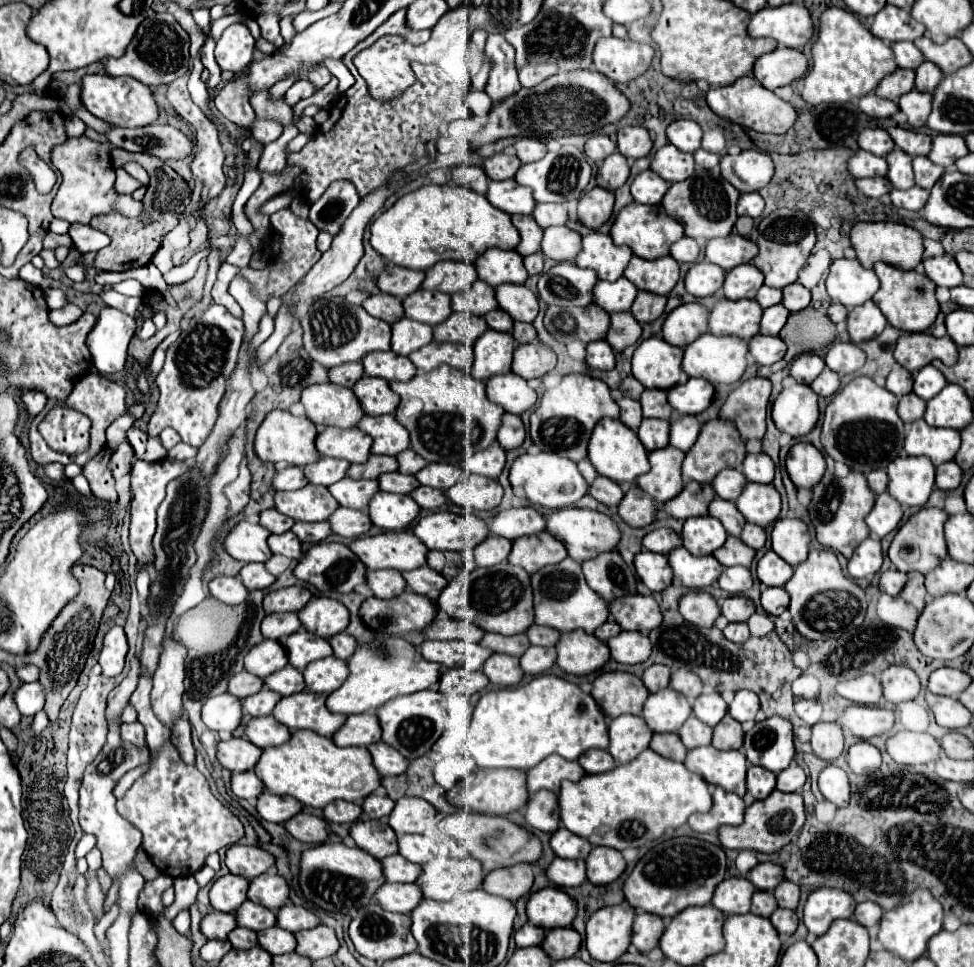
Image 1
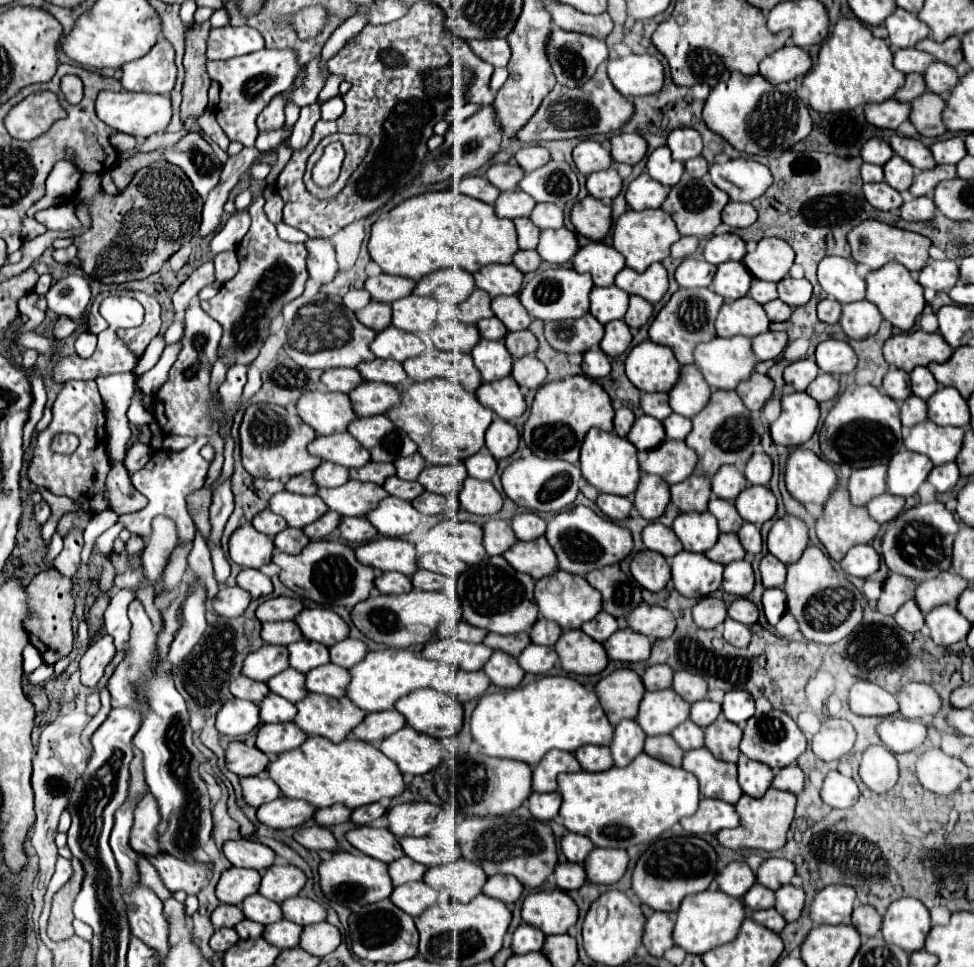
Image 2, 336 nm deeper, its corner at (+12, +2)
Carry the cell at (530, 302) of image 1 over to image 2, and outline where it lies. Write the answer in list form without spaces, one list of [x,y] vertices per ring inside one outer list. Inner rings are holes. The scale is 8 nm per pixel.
[[[497,296],[491,300],[491,310],[507,330],[525,330],[531,324],[531,316],[519,302],[519,296]]]

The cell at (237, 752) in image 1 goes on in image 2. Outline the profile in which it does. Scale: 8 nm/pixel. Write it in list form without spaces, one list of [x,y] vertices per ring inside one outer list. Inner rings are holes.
[[[229,742],[225,748],[225,764],[227,770],[237,776],[255,776],[267,768],[269,758],[253,746],[247,746],[243,742]]]

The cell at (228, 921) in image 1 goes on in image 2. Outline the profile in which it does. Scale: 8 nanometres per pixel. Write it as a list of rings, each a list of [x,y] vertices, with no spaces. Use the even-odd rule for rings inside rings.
[[[219,904],[213,914],[211,914],[211,924],[215,930],[219,928],[233,928],[235,924],[239,924],[243,920],[243,912],[239,906],[225,906],[225,904]]]

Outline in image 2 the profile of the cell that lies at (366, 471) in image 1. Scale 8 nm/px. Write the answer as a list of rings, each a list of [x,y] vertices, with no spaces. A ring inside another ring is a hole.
[[[367,462],[365,466],[357,468],[357,480],[383,484],[385,478],[395,474],[395,466],[391,462]]]

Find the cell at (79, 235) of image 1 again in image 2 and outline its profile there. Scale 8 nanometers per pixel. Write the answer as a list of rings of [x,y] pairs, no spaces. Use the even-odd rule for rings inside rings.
[[[63,204],[63,206],[41,210],[35,214],[35,220],[41,222],[49,230],[79,230],[81,228],[81,222],[75,216],[73,204]]]

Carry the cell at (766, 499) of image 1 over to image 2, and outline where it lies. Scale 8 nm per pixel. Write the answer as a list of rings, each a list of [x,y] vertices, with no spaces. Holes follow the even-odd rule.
[[[747,486],[735,500],[735,508],[745,522],[761,526],[771,520],[777,510],[777,500],[767,486]]]

